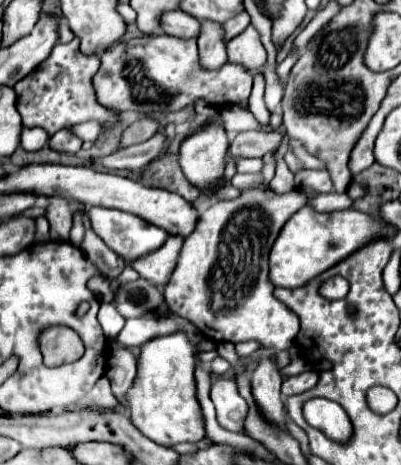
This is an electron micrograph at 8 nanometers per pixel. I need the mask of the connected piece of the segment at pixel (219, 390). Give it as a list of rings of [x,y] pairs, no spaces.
[[[218,378],[212,384],[210,398],[216,406],[216,418],[222,428],[232,432],[242,432],[244,414],[248,414],[248,404],[238,394],[236,382],[232,378]]]

